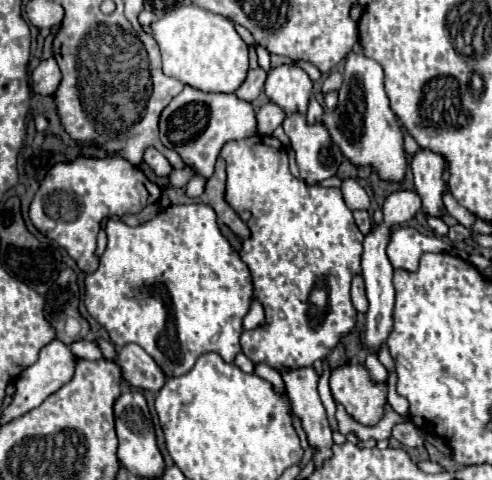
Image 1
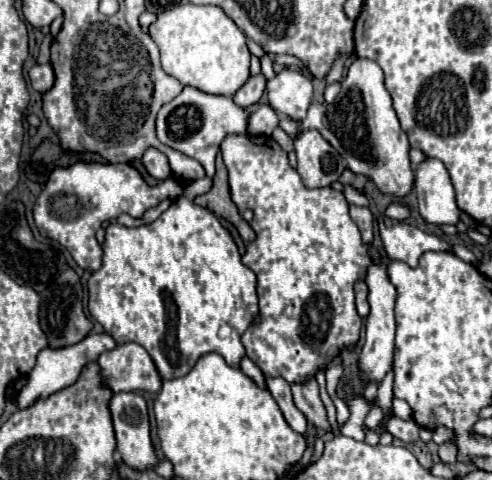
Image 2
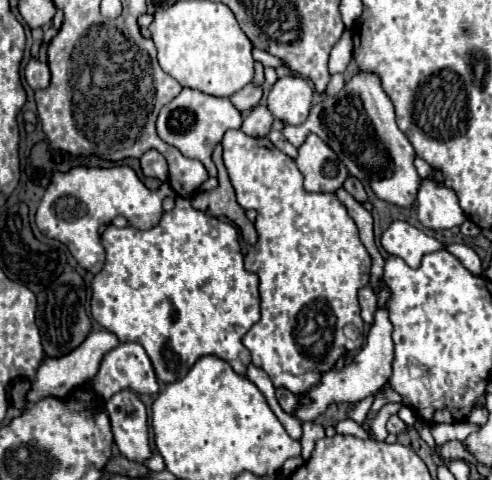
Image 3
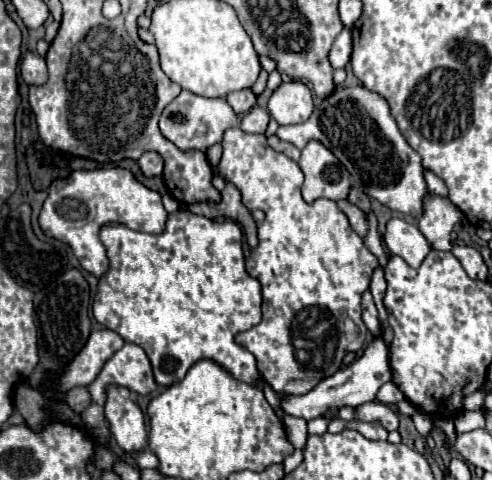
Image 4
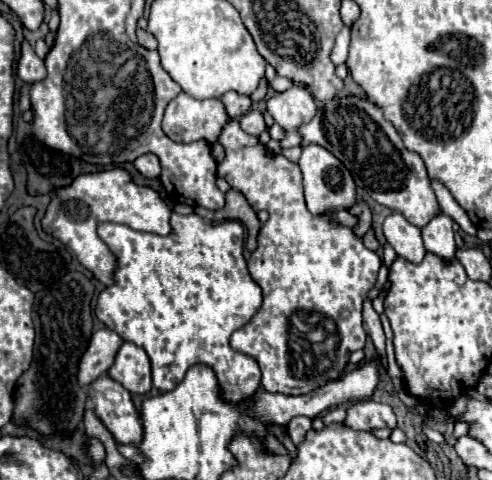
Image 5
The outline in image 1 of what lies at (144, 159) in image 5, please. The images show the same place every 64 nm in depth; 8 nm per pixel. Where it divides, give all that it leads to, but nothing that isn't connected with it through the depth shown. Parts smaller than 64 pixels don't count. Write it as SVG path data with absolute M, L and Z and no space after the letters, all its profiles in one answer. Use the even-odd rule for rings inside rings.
M148 148L148 150L144 152L144 162L152 168L152 172L154 172L156 176L170 176L170 172L172 172L170 162L168 162L156 148Z

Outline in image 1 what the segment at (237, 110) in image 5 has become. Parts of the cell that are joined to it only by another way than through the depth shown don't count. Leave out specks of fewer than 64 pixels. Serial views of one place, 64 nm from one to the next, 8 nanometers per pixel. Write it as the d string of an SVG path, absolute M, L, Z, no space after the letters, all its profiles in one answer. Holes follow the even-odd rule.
M262 68L250 70L244 84L236 90L236 96L244 102L254 102L258 98L258 94L262 92L262 88L264 88L264 80L266 80L266 72Z

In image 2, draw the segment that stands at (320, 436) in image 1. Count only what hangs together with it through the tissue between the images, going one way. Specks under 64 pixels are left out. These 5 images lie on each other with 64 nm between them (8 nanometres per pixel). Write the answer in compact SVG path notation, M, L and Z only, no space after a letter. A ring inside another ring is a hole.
M314 378L304 382L304 384L292 384L292 396L294 396L296 408L306 416L310 428L330 430L326 410L324 410L324 404L320 400L318 384Z

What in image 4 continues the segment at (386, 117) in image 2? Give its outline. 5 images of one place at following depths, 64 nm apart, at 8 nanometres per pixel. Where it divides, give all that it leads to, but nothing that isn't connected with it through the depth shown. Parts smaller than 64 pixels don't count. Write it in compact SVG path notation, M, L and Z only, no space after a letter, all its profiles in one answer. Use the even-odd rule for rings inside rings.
M364 86L336 90L330 98L322 100L318 108L314 108L312 116L304 124L278 126L276 136L292 142L300 150L308 140L320 140L348 168L354 186L362 186L370 198L390 210L398 210L414 218L422 216L424 198L428 196L422 160L400 134L386 100Z

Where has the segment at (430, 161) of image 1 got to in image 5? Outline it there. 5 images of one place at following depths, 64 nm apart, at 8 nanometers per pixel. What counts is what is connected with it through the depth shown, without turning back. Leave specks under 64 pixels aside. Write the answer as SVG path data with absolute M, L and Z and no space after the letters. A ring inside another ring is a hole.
M444 214L432 218L430 224L422 228L422 238L424 238L424 246L428 252L440 256L446 264L454 260L458 246L454 240L452 218L448 218Z

